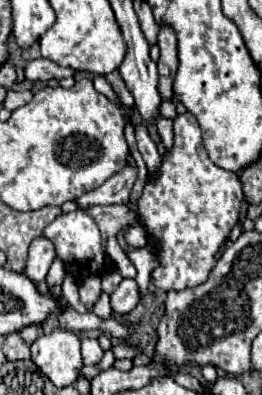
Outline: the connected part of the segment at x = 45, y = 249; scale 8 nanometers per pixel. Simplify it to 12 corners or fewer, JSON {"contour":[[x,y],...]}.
{"contour":[[47,237],[29,245],[25,275],[39,283],[55,259]]}

